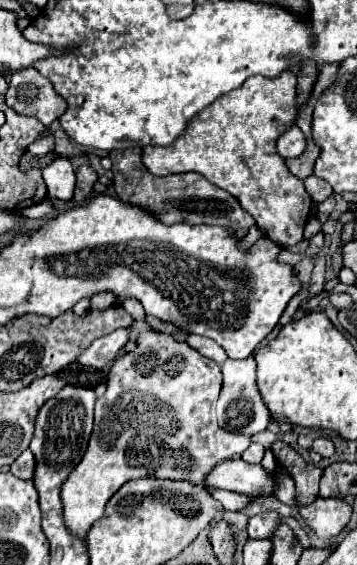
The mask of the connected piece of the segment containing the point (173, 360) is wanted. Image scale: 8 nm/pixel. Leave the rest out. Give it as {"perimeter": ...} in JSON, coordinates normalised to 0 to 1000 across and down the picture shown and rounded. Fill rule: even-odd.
{"perimeter":[[[415,586],[387,593],[387,614],[370,625],[331,632],[314,642],[303,664],[303,688],[269,710],[263,763],[246,795],[190,848],[174,855],[168,883],[179,894],[179,929],[218,950],[241,954],[258,926],[291,912],[303,883],[364,848],[392,844],[465,844],[515,848],[560,862],[571,858],[571,837],[627,812],[672,805],[695,788],[700,773],[650,770],[616,759],[605,745],[605,710],[622,685],[622,660],[605,639],[560,628],[527,607],[493,607],[476,596]]]}

